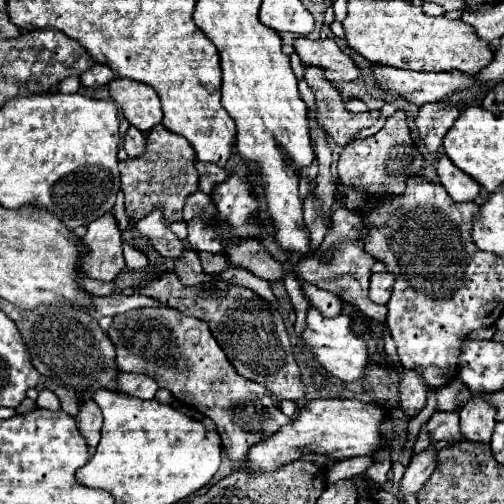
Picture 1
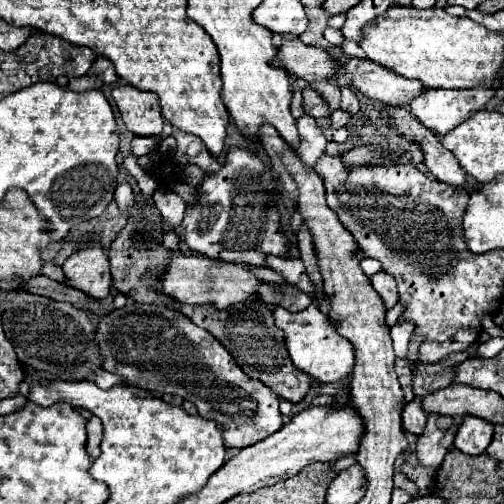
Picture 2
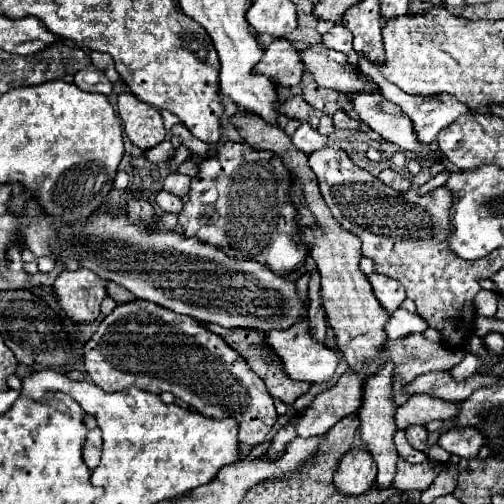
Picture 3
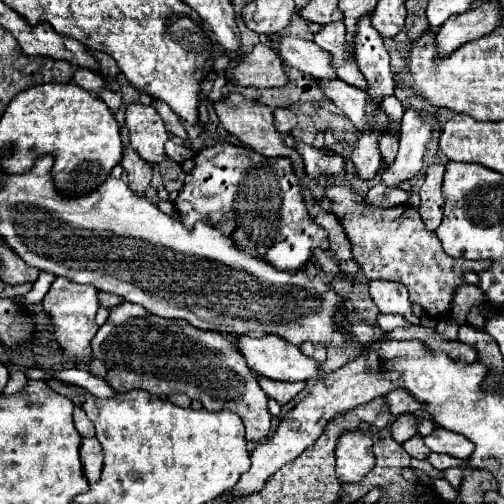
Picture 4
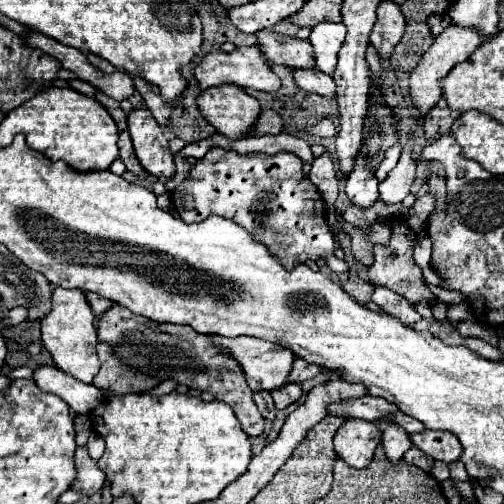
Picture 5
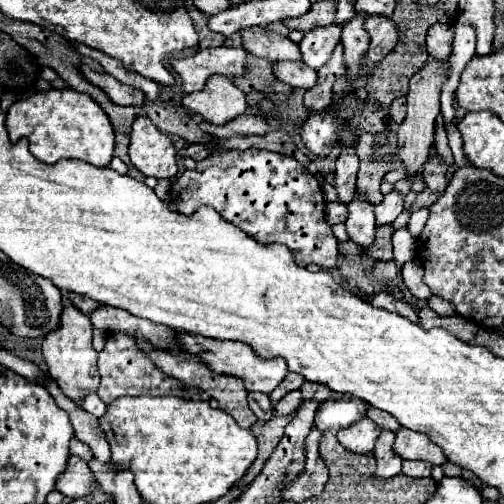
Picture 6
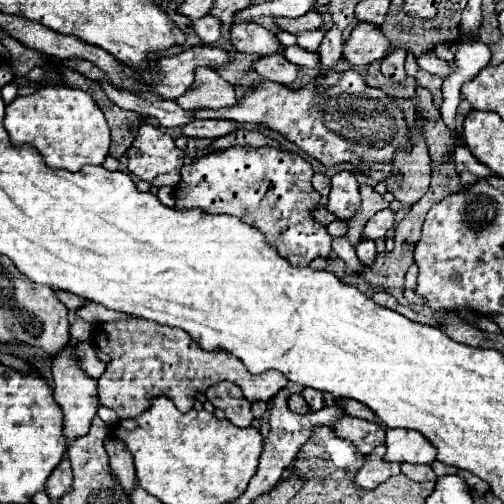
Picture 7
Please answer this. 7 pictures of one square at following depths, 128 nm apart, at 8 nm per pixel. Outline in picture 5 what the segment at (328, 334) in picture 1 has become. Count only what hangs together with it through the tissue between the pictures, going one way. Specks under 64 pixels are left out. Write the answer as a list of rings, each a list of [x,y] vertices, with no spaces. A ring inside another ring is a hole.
[[[212,336],[214,344],[220,346],[222,350],[226,350],[228,354],[232,354],[244,374],[246,374],[246,380],[248,380],[248,386],[252,390],[274,390],[274,388],[280,388],[286,384],[290,372],[292,372],[292,364],[294,364],[294,358],[292,352],[288,352],[286,348],[280,348],[278,344],[272,344],[272,342],[264,342],[264,340],[256,340],[256,338],[248,338],[248,336],[236,336],[236,338],[224,338],[224,336]]]

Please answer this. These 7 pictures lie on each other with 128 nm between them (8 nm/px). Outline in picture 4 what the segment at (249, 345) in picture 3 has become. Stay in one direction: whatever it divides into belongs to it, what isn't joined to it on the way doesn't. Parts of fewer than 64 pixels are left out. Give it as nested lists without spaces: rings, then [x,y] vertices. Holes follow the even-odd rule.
[[[256,376],[260,388],[274,398],[276,402],[280,402],[282,406],[288,404],[306,384],[304,382],[278,382],[278,380],[264,380],[264,376]]]

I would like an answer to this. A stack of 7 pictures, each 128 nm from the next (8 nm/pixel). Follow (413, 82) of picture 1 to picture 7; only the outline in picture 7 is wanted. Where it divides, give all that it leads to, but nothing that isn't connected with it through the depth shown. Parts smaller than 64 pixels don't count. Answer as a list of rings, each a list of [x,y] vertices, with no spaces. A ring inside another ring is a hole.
[[[236,22],[230,30],[230,42],[238,52],[272,56],[284,52],[284,46],[278,42],[276,34],[258,26],[256,22]]]

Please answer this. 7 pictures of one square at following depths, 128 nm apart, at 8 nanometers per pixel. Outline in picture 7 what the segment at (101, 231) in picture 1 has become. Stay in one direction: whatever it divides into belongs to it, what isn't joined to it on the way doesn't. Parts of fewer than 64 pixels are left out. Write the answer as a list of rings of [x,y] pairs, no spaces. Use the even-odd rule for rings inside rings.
[[[72,340],[68,346],[64,346],[56,356],[52,356],[52,378],[54,378],[54,398],[60,404],[62,412],[64,412],[64,436],[66,438],[78,438],[88,434],[90,422],[96,414],[98,404],[98,396],[96,396],[96,380],[90,378],[78,364],[78,356],[76,356],[76,348],[78,344]]]

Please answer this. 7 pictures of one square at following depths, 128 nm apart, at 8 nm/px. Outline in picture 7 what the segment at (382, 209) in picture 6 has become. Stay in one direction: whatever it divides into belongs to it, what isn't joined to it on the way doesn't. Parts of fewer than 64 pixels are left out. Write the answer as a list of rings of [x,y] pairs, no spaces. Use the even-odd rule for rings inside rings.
[[[380,210],[380,212],[376,212],[370,220],[368,220],[368,224],[364,226],[364,236],[366,238],[370,238],[370,240],[376,240],[376,238],[382,238],[382,236],[386,236],[386,232],[394,226],[394,216],[396,216],[396,212],[394,210]]]

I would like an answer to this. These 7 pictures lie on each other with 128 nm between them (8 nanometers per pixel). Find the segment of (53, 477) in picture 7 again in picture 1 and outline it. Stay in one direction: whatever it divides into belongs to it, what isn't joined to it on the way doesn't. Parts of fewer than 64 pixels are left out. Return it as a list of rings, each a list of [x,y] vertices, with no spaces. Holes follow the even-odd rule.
[[[94,400],[80,402],[80,410],[76,414],[78,430],[86,438],[86,442],[94,448],[100,440],[100,428],[102,428],[102,412]]]

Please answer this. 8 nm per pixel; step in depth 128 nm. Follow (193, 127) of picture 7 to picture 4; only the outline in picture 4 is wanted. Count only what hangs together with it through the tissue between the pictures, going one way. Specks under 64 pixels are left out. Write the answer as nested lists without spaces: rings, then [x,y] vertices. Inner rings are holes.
[[[276,108],[274,110],[274,124],[276,124],[278,132],[288,134],[296,126],[296,122],[298,122],[296,114],[290,108]]]

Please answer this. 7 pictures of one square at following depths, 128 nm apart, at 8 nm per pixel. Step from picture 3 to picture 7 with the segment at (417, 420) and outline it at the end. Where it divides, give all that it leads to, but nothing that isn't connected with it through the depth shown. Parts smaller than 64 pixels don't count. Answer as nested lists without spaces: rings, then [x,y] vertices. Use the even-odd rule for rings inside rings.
[[[380,444],[374,448],[374,452],[370,456],[366,456],[366,464],[356,474],[356,484],[360,488],[372,490],[378,484],[382,484],[384,480],[388,480],[390,476],[400,474],[400,464],[384,462],[384,452],[386,452],[386,444]]]

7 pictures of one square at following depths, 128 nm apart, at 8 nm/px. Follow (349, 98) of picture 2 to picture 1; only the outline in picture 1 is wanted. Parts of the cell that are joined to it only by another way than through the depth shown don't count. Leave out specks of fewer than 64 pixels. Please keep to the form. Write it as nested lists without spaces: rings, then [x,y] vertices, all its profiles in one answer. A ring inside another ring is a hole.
[[[298,38],[294,42],[294,50],[298,52],[302,64],[326,68],[328,70],[326,78],[330,82],[348,82],[356,80],[362,74],[362,70],[354,64],[354,60],[340,50],[334,38],[324,40]]]

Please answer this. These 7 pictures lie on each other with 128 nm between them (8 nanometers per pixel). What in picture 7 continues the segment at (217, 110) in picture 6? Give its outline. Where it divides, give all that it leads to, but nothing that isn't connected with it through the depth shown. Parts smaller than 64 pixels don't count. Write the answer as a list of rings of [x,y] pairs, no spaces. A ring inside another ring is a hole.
[[[198,68],[196,80],[184,96],[176,100],[184,110],[198,110],[198,108],[224,108],[238,104],[234,86],[222,80],[222,76],[212,68]]]

